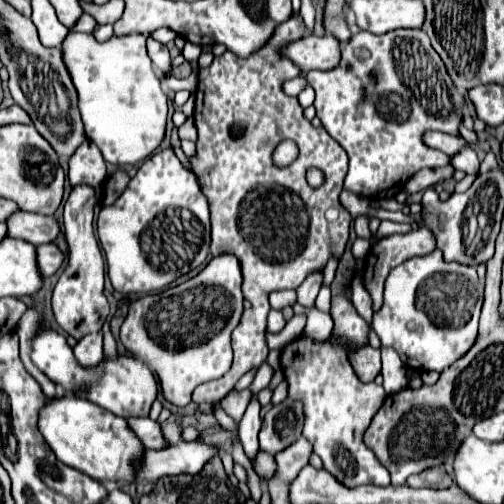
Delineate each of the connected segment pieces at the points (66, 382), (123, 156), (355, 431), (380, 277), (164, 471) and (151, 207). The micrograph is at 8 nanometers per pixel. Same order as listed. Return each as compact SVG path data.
M44 329L32 339L32 361L48 379L52 379L56 385L60 383L64 393L84 395L88 401L124 419L148 417L150 407L158 395L158 381L152 369L142 359L124 353L116 355L116 359L104 357L96 367L82 367L76 361L72 347L66 343L66 337L54 333L52 329Z
M68 33L60 49L78 91L86 137L100 147L102 157L112 165L144 161L160 145L168 115L168 99L146 53L146 35L124 35L98 43L94 35Z
M332 297L332 319L334 319L334 333L340 335L338 345L330 345L328 341L312 341L306 337L294 339L290 345L284 347L282 351L282 369L284 377L288 381L288 399L302 399L304 401L304 431L302 435L306 439L312 439L314 453L324 461L324 469L330 471L340 483L346 487L358 487L358 485L390 485L390 473L386 467L374 457L374 453L364 445L362 435L368 429L372 415L380 409L386 391L380 385L374 383L362 383L358 375L354 373L350 361L348 361L348 345L364 345L368 343L368 323L356 313L352 301L346 297Z
M418 227L408 233L390 235L380 239L366 257L366 271L364 271L364 285L372 295L374 311L382 307L382 289L388 273L398 267L402 261L426 255L434 251L434 235L428 233L428 227Z
M180 441L178 445L166 447L164 451L146 451L144 467L140 467L140 479L156 481L162 475L196 475L208 461L212 461L212 457L222 453L224 449L202 441Z
M164 149L142 163L136 177L128 183L128 189L112 207L102 207L96 231L106 255L112 287L124 295L152 293L164 289L206 261L210 253L210 203L202 195L196 175L180 163L172 149Z

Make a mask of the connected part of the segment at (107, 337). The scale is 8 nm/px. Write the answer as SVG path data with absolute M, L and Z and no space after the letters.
M107 321L104 323L102 330L104 333L104 353L106 355L116 355L116 341L114 341L114 337L110 333L110 325Z

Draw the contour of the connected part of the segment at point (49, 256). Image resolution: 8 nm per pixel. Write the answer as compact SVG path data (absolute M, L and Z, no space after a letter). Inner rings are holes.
M54 243L38 247L38 263L40 263L40 269L44 271L44 277L50 277L62 267L64 253Z

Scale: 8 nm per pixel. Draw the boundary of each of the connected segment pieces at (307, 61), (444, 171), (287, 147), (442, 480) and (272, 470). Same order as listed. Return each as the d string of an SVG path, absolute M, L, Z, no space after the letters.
M306 35L304 39L290 43L284 53L300 67L302 75L312 69L332 69L342 59L340 41L332 35Z
M446 165L446 167L436 167L436 169L420 169L416 175L412 175L406 183L406 191L408 195L420 193L428 187L434 187L438 181L446 181L454 177L454 167Z
M280 141L272 153L276 167L288 167L298 159L298 145L294 141Z
M434 467L434 469L426 469L418 475L410 475L406 483L412 485L412 487L438 487L438 489L444 489L444 487L452 485L452 479L442 467Z
M258 451L256 457L250 459L250 463L252 463L254 473L264 481L270 481L276 475L276 459L274 459L274 455L270 455L266 451Z

